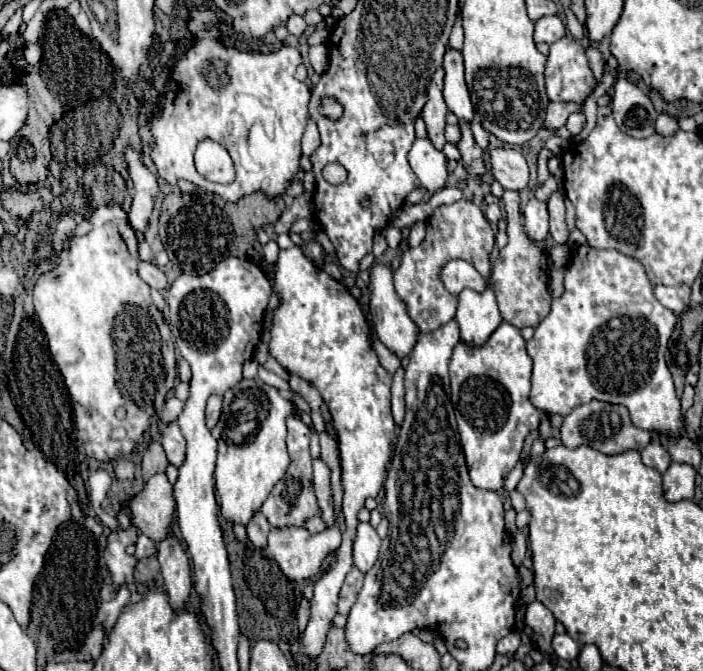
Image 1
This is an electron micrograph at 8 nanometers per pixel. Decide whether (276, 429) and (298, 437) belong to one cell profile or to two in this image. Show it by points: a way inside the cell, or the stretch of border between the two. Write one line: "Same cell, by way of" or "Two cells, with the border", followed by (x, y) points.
Two cells, with the border (274, 487), (285, 476), (285, 472), (289, 469), (291, 463), (286, 447), (288, 419), (292, 415), (299, 414)

